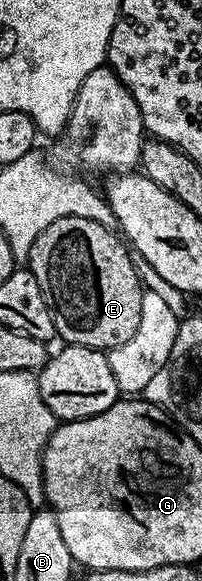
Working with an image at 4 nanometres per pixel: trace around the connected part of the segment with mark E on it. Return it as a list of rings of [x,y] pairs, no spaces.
[[[66,216],[52,222],[36,242],[32,243],[28,270],[40,282],[40,290],[50,307],[54,319],[54,330],[63,336],[66,344],[79,344],[99,350],[116,348],[128,342],[140,325],[141,298],[144,287],[132,268],[130,248],[118,232],[105,229],[99,222],[88,218]]]

